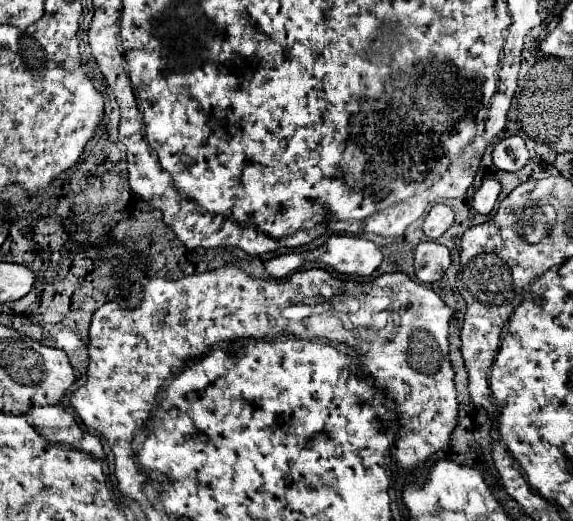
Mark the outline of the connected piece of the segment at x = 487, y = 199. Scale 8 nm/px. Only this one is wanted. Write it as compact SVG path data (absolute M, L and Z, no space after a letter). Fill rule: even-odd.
M485 180L481 184L481 188L473 194L473 200L471 200L471 206L477 214L491 214L493 208L495 208L495 202L497 202L497 196L501 192L501 184L497 180Z

